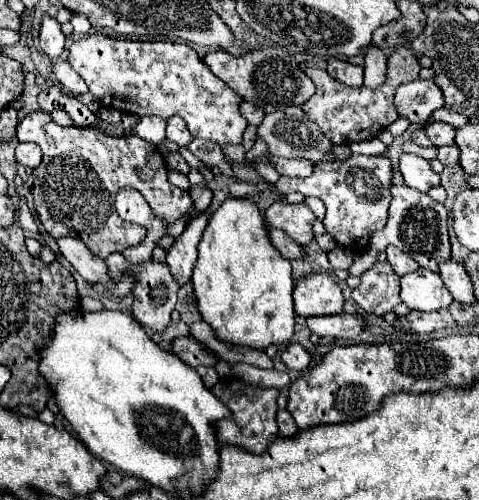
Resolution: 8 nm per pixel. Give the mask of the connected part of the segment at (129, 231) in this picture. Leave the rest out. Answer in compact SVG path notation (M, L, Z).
M35 111L35 113L29 113L17 125L17 139L29 139L29 141L37 143L43 151L41 165L35 167L33 173L31 173L31 193L33 193L33 199L35 199L37 215L39 215L45 231L49 235L53 235L53 239L61 239L61 237L67 237L67 235L79 237L91 249L91 253L97 255L99 259L107 259L111 253L123 251L125 247L139 245L147 237L147 227L123 221L117 215L115 195L121 187L137 189L145 197L145 201L149 203L153 213L159 219L163 219L167 225L173 225L181 217L193 217L193 215L197 217L197 211L195 211L195 205L193 205L189 193L167 181L165 159L159 153L157 145L151 145L137 135L109 137L109 135L97 131L95 127L59 127L51 119L49 113Z

